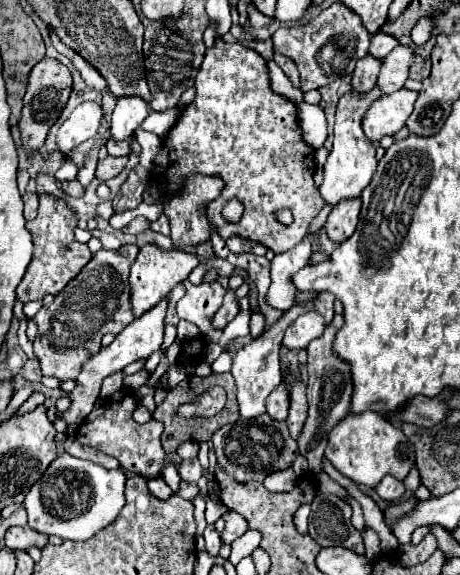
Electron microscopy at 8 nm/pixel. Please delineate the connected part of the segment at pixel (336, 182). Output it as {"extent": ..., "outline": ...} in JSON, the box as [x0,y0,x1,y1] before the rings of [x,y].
{"extent":[319,86,381,206],"outline":[[[375,86],[371,92],[367,94],[357,94],[353,90],[349,90],[337,106],[337,120],[335,120],[335,134],[333,134],[333,150],[323,166],[323,184],[319,186],[319,194],[325,200],[325,204],[335,206],[341,200],[349,200],[349,198],[359,198],[363,188],[369,184],[375,168],[377,168],[377,160],[375,160],[375,146],[369,142],[369,138],[363,134],[361,128],[361,118],[363,114],[369,110],[371,102],[377,100],[381,96],[381,90]]]}

